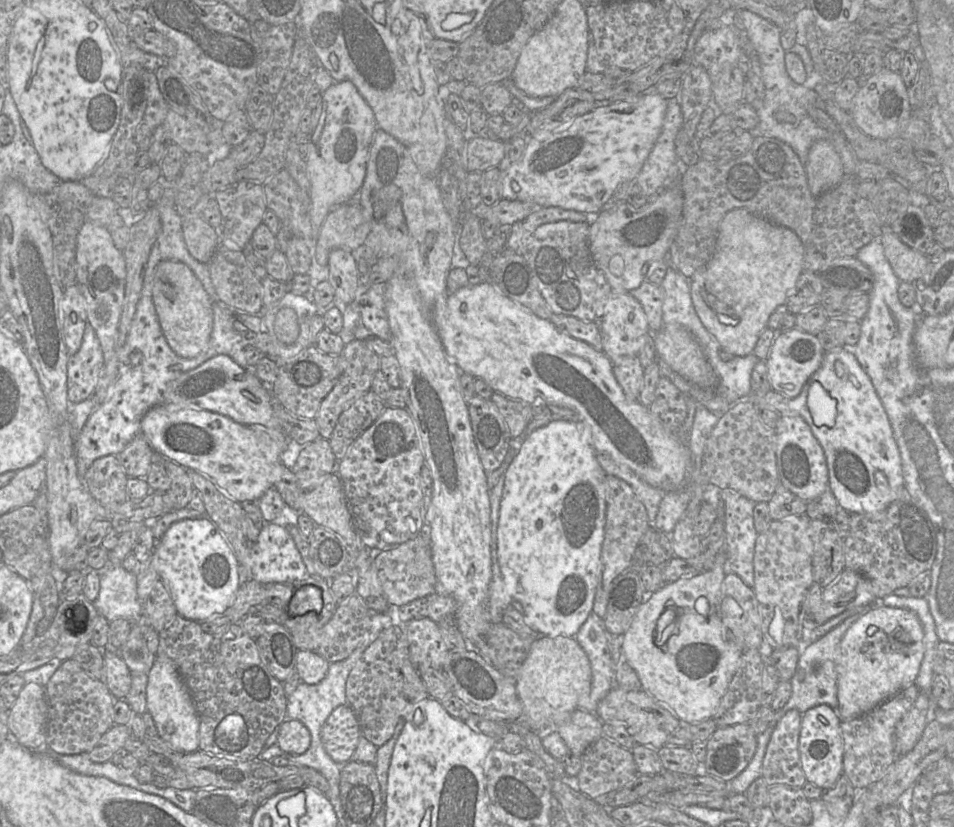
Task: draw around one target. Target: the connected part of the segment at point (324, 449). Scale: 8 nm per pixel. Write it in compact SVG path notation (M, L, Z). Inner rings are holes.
M321 437L296 451L285 451L282 463L291 469L303 491L316 487L325 476L337 473L337 459L329 441Z

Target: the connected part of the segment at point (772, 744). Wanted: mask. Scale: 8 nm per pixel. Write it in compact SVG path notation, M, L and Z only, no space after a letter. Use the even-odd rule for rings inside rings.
M790 709L776 723L762 764L761 776L768 786L785 784L802 789L807 782L799 753L801 720L802 713Z

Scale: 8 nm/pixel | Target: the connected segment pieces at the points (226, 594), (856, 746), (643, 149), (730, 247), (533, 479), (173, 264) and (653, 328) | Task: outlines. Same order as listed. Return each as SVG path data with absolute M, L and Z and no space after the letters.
M206 515L172 523L156 543L153 565L170 592L177 613L190 620L203 621L223 615L242 584L242 567L220 529Z
M912 684L852 720L841 722L844 743L843 773L856 790L866 790L875 783L896 760L894 732L897 723L910 710L917 699L919 689Z
M649 91L635 102L596 107L558 132L533 135L521 159L502 170L502 199L599 213L621 183L636 180L661 133L666 109L667 99Z
M735 208L719 224L711 259L689 280L692 304L721 348L735 356L746 356L753 353L774 310L786 304L803 271L804 244L793 230Z
M552 420L545 426L535 429L524 438L519 452L513 458L504 476L504 489L497 527L497 555L508 595L511 601L519 603L519 609L524 615L525 623L536 630L539 636L575 638L593 608L600 577L600 555L604 540L607 509L607 474L597 460L597 452L588 429L577 420Z
M176 260L159 263L153 279L153 301L163 334L178 356L195 358L207 349L213 330L213 303L186 264Z
M646 280L629 293L643 307L651 333L659 331L663 327L663 288Z

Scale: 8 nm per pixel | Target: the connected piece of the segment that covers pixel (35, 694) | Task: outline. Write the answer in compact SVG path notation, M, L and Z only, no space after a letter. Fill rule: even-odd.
M26 683L8 713L8 729L15 740L30 750L47 746L48 703L45 687Z

